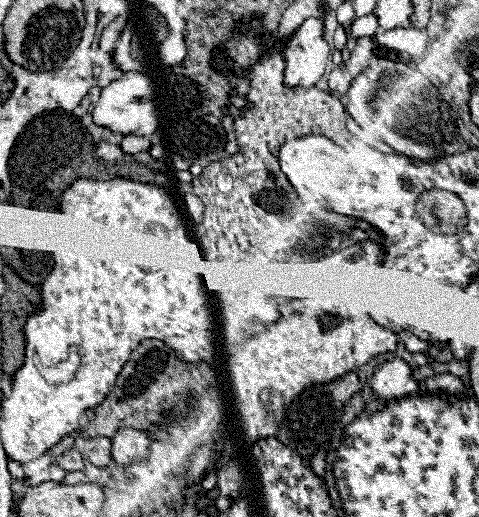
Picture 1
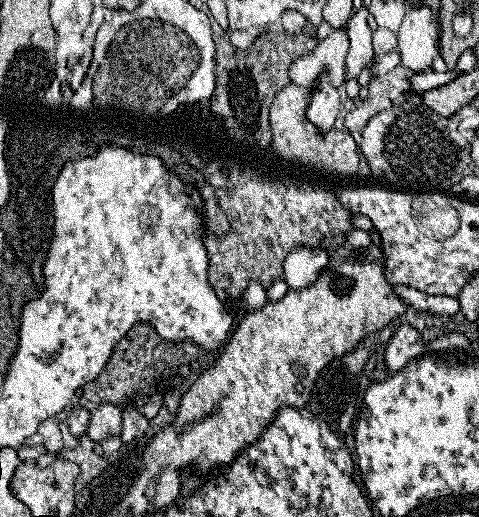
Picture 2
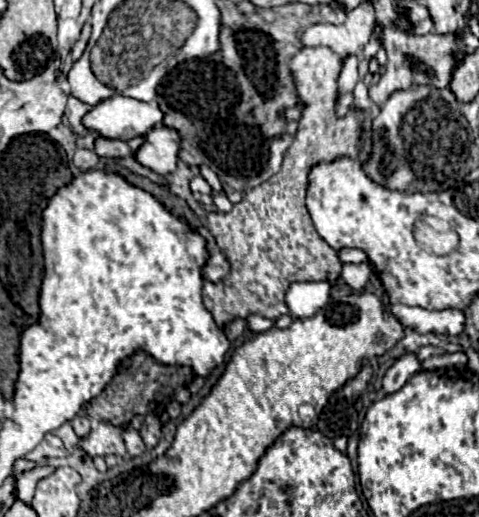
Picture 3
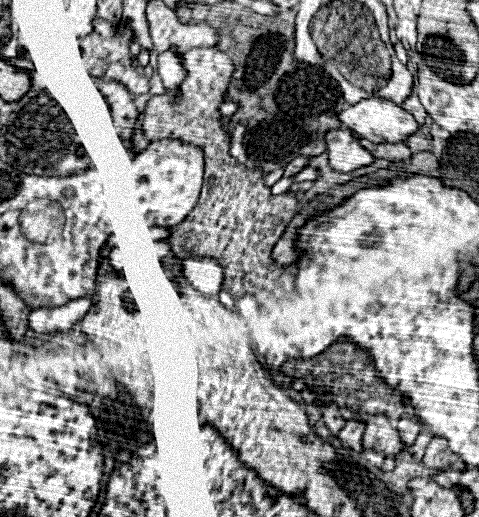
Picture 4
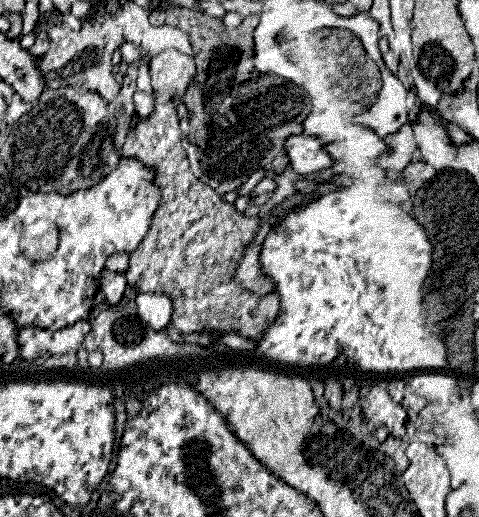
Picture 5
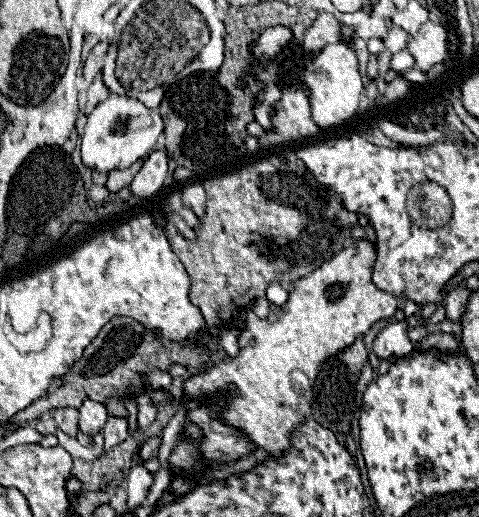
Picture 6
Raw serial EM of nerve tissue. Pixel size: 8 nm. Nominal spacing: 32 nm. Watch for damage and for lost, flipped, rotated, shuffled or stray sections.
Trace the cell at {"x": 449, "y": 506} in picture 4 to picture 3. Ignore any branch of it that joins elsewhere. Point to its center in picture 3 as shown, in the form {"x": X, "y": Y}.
{"x": 57, "y": 502}

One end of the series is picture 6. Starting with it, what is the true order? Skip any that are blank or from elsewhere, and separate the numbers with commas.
6, 1, 2, 4, 3, 5

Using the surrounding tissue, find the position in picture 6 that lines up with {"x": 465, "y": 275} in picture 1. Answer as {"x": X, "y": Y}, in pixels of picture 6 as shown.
{"x": 448, "y": 274}

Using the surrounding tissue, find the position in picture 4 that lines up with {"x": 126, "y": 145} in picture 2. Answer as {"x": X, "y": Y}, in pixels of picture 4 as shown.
{"x": 400, "y": 180}

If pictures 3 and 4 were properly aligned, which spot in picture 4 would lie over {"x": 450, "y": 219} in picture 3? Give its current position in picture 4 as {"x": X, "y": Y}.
{"x": 24, "y": 203}

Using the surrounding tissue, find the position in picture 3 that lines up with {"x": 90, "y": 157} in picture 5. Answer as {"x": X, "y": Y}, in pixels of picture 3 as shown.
{"x": 387, "y": 161}

